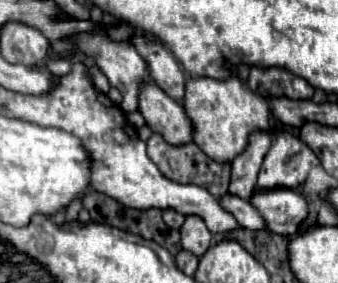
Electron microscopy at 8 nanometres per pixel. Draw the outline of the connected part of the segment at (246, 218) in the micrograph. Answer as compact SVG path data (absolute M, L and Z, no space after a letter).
M226 194L222 198L222 206L234 214L234 218L238 220L238 224L242 224L242 228L248 228L248 230L264 230L266 228L266 222L262 220L262 216L258 216L258 210L250 204L250 200L242 200L238 196Z

